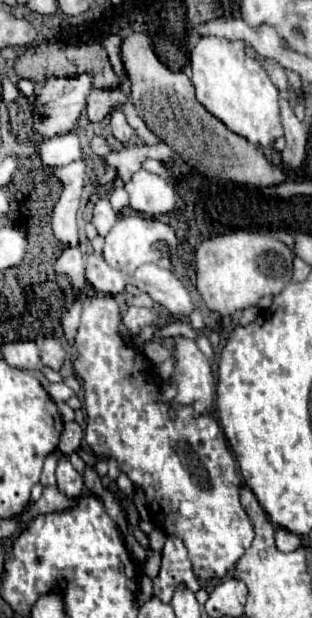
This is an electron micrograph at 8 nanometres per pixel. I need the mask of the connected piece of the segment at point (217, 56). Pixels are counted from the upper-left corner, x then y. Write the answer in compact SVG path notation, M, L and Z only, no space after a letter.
M201 37L191 53L191 81L197 91L197 101L231 131L245 137L253 145L267 147L283 135L279 121L279 93L269 81L263 65L245 55L241 41L223 37Z

